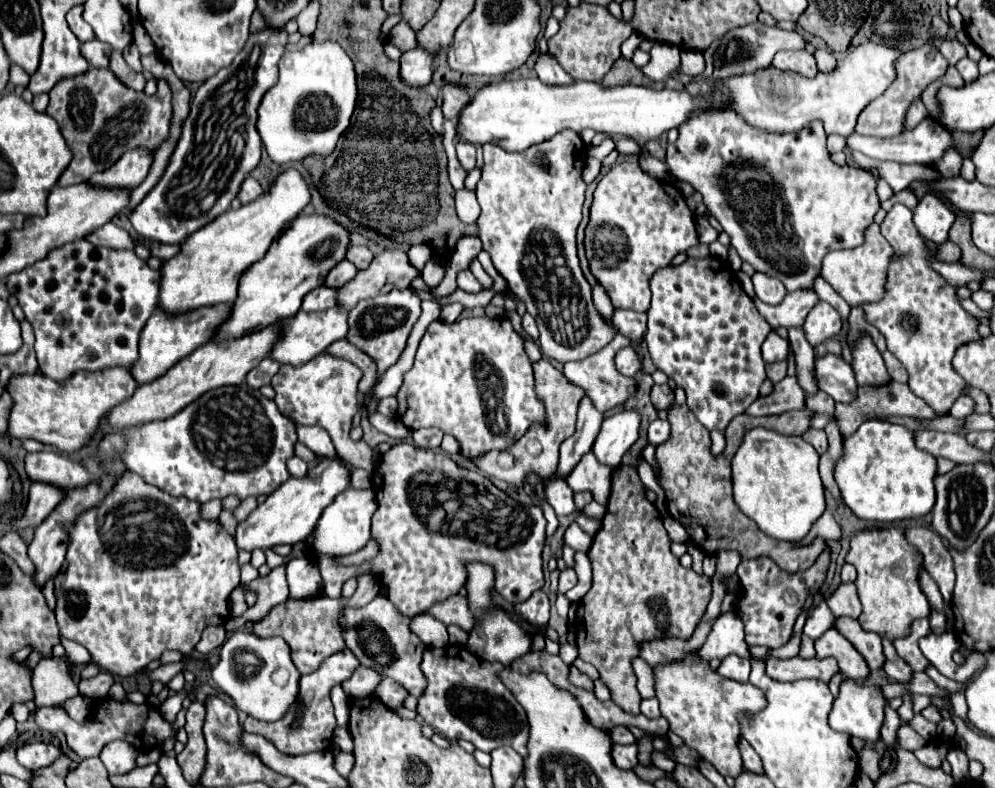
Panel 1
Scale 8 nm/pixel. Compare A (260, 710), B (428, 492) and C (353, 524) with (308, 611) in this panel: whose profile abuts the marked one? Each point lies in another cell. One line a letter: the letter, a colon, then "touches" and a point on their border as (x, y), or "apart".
A: touches (284, 641)
B: touches (331, 597)
C: apart

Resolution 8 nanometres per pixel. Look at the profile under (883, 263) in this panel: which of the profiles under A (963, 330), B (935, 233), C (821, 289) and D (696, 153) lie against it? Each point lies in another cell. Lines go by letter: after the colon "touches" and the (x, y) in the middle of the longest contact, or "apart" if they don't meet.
A: touches (888, 268)
B: apart
C: touches (836, 291)
D: touches (844, 249)

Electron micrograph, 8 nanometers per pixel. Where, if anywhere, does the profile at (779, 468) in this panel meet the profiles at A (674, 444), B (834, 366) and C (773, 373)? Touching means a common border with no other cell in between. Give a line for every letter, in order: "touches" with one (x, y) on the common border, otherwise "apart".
A: touches (731, 482)
B: apart
C: apart

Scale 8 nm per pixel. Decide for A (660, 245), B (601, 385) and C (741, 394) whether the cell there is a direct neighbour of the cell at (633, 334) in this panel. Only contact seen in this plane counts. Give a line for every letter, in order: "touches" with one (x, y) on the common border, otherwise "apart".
A: touches (630, 309)
B: touches (625, 337)
C: touches (646, 325)

